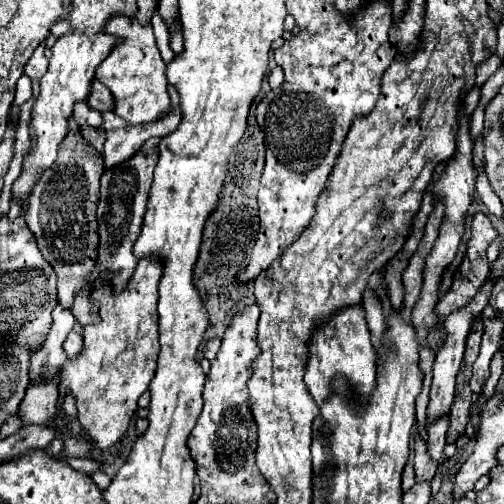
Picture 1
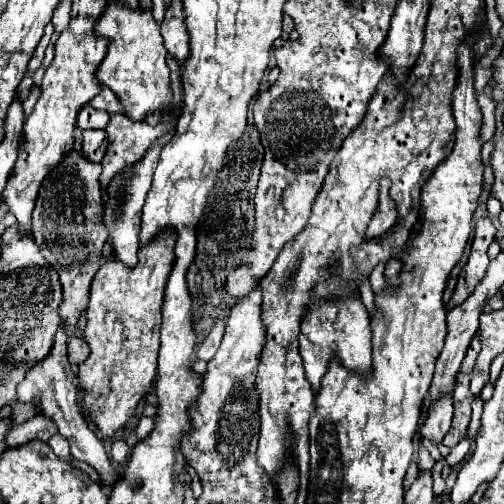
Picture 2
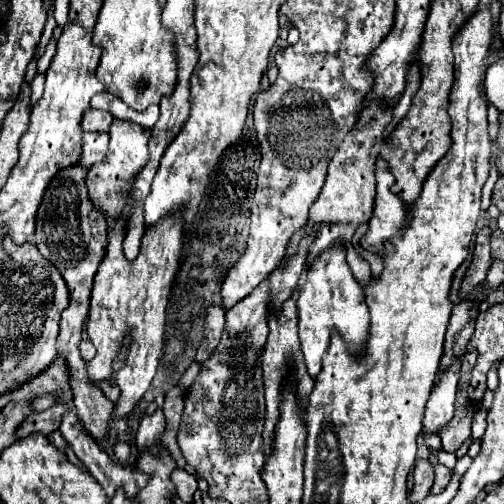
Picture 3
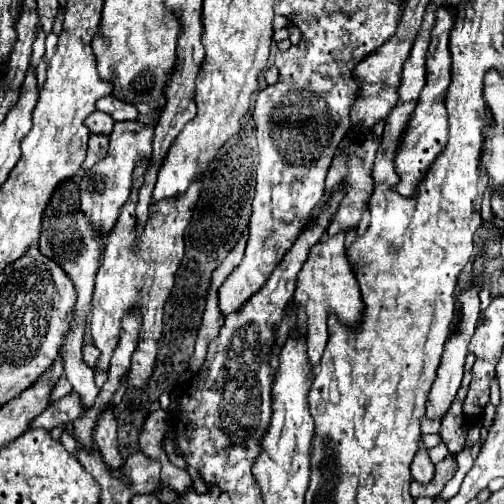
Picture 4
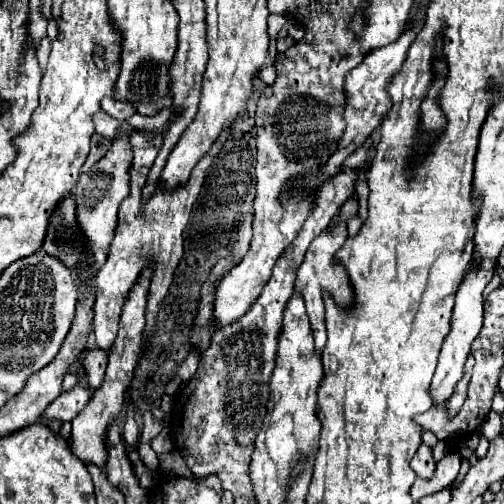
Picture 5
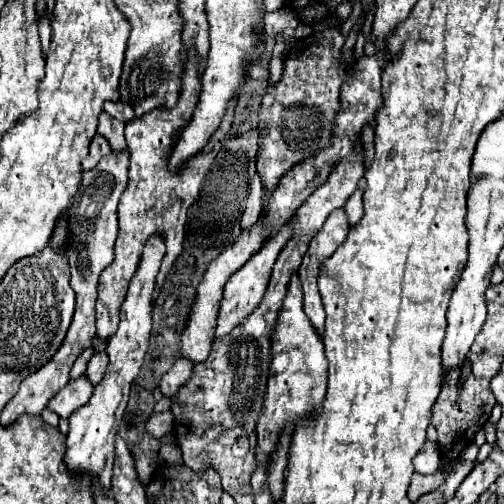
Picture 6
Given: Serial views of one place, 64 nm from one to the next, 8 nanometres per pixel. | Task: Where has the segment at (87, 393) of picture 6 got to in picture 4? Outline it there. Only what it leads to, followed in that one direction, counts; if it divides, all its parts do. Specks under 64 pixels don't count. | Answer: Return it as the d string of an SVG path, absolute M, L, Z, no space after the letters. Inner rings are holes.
M70 392L66 394L64 398L60 398L58 402L50 404L40 416L36 416L28 428L44 428L44 430L52 430L56 426L62 426L70 420L76 420L78 416L82 414L82 404L80 404L80 398Z

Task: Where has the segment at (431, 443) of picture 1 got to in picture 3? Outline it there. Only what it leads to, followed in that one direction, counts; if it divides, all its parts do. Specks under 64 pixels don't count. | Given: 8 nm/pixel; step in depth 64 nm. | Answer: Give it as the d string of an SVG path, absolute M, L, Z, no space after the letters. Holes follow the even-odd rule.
M460 362L452 364L442 378L436 382L430 400L426 404L426 416L422 422L422 432L426 436L430 434L440 434L440 430L444 426L448 426L448 422L454 416L454 396L456 396L456 384L460 378Z

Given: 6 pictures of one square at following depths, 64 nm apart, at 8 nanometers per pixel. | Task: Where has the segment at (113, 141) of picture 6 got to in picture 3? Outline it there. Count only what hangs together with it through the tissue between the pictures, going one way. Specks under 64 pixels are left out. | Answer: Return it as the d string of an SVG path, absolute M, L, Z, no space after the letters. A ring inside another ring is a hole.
M88 108L88 112L84 112L82 116L82 130L94 130L94 132L108 132L112 122L112 114L106 110L94 110Z

